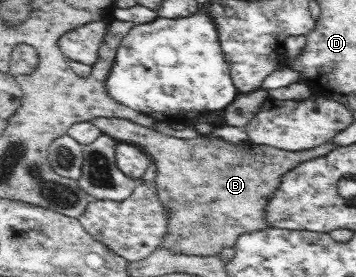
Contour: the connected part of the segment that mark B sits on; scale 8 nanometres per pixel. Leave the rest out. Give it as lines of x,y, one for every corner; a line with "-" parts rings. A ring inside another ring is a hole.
96,118
93,119
91,124
95,125
102,134
105,134
118,142
127,142
129,144
137,145
150,159
151,162
155,164
156,169
156,178
154,181
154,185
156,186
156,192
159,198
159,201
162,203
162,206
166,211
166,232
162,235
160,239
159,247
164,247
168,249
171,253
178,253
179,255
199,255
199,257
221,257
221,251
225,249
225,247
235,247
235,243
237,239
239,239
240,235
243,235
247,232
255,232
257,230
261,230
268,225
265,221
265,209
263,209
263,205
268,202
268,198
273,196
273,193
277,191
278,185
280,184
281,177
285,175
286,172
291,171
294,167
297,167
300,163
315,159
317,157
321,157
322,155
328,154
332,149
335,149
336,146
333,143
323,144
313,149
301,150
301,151
287,151
282,150
270,145
259,145
254,144
251,141
245,141
238,144
235,142
229,142
227,140
223,140
221,138
217,138
217,136
209,136
209,135
201,135
199,138
195,139
181,139
177,137
173,137
169,134
165,134
159,130
153,130
152,128
143,127
143,125
135,124
133,121
129,119
119,119
119,118

